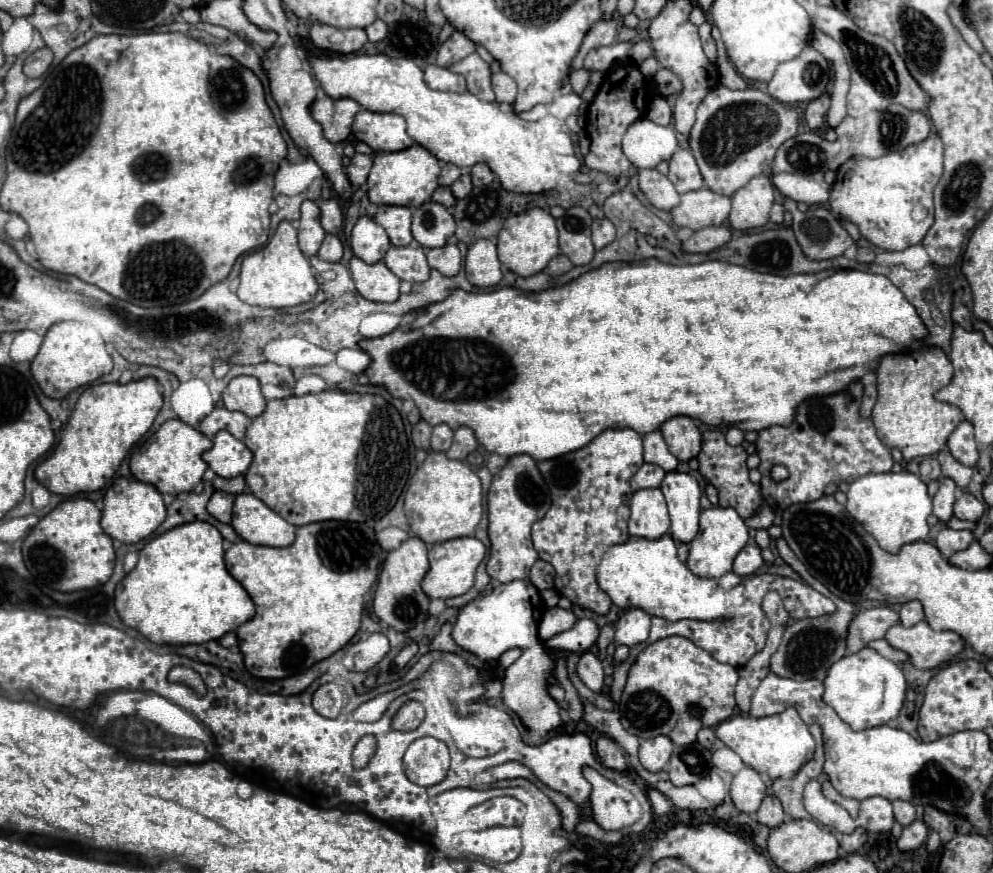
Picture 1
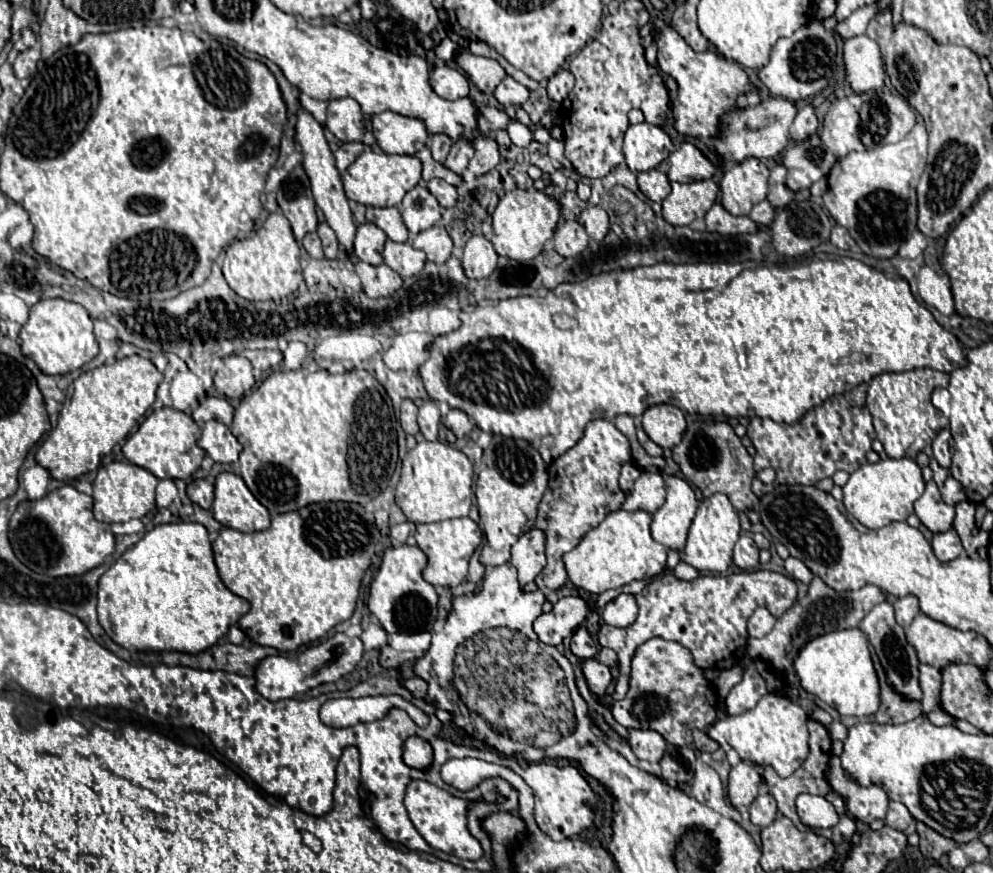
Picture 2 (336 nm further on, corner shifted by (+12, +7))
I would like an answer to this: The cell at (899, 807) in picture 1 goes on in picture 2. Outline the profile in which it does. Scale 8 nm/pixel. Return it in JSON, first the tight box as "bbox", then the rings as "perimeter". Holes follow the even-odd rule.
{"bbox":[886,801,914,831],"perimeter":[[[890,801],[890,805],[888,805],[888,815],[886,815],[886,825],[888,825],[888,827],[898,829],[898,831],[904,831],[912,821],[914,821],[914,819],[912,819],[912,815],[908,813],[906,805],[896,803],[896,801]]]}

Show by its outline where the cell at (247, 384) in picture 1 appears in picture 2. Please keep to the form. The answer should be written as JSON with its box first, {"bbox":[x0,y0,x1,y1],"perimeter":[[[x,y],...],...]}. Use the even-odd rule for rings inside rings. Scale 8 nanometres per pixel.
{"bbox":[214,355,254,399],"perimeter":[[[242,355],[224,357],[224,369],[214,375],[214,387],[220,395],[228,399],[240,399],[246,391],[254,387],[250,361]]]}

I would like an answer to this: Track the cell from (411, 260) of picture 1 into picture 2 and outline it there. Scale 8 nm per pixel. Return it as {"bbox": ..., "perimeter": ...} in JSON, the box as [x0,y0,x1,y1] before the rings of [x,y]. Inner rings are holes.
{"bbox":[382,241,426,277],"perimeter":[[[386,241],[382,255],[384,255],[384,263],[402,277],[412,277],[412,275],[420,273],[426,263],[426,255],[418,249],[414,249],[410,243]]]}

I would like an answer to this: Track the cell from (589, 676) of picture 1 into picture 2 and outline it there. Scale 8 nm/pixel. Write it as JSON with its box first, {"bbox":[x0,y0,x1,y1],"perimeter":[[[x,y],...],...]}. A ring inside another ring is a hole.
{"bbox":[582,659,612,697],"perimeter":[[[590,659],[590,661],[582,661],[584,663],[584,675],[586,675],[586,681],[588,681],[588,687],[594,695],[598,697],[604,697],[606,695],[606,689],[612,681],[612,673],[606,665],[602,665],[600,661],[596,659]]]}

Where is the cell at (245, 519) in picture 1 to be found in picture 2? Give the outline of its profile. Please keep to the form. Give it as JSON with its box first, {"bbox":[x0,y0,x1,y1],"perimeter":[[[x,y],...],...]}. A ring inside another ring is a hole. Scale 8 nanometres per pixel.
{"bbox":[212,471,270,533],"perimeter":[[[228,471],[216,477],[212,515],[224,527],[238,529],[242,533],[262,531],[270,525],[268,509],[258,503],[240,475]]]}

